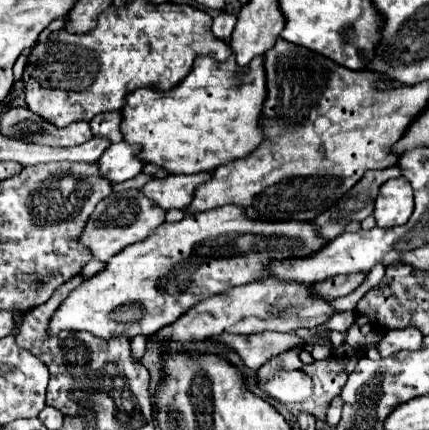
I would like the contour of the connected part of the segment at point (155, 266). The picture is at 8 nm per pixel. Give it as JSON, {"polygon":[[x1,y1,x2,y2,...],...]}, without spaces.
{"polygon":[[234,205,186,215,178,223,162,223,144,241,114,255,102,273,76,287,54,313,50,335,64,329,90,331,102,339,154,335,202,299,236,285,266,279,272,261,310,257,326,243,328,239,320,235,312,221,248,219]]}

